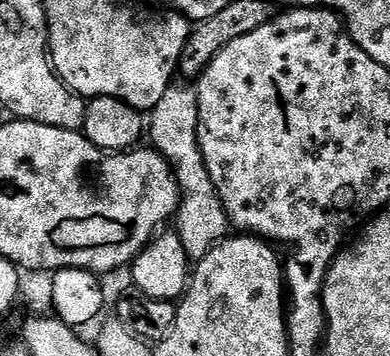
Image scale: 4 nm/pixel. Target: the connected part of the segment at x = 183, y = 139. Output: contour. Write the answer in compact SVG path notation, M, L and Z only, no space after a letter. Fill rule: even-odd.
M172 84L157 100L155 109L149 114L149 142L155 151L171 165L171 170L175 173L175 179L179 185L179 209L173 219L174 229L177 231L181 244L185 244L185 252L192 263L199 262L218 242L222 242L228 237L232 229L231 222L227 218L225 208L221 204L221 196L213 184L213 176L209 176L209 168L205 168L205 156L199 147L199 91L194 85L183 84L179 86Z

